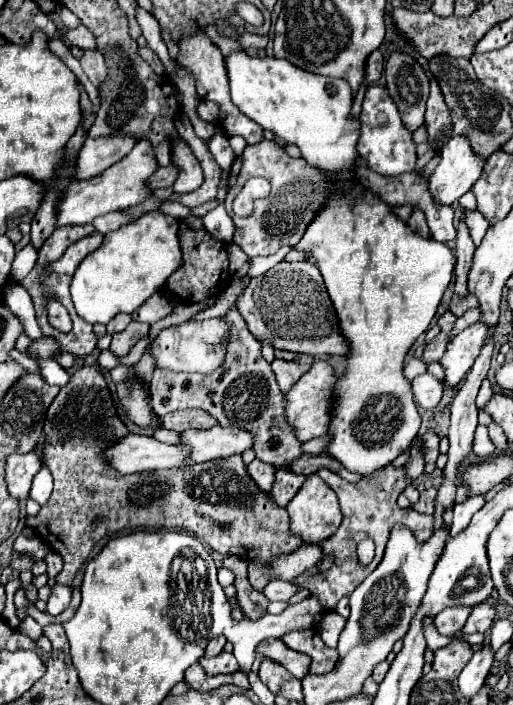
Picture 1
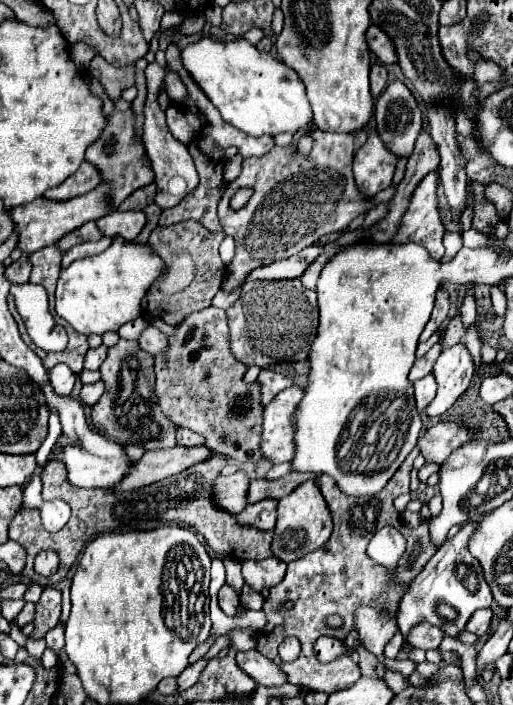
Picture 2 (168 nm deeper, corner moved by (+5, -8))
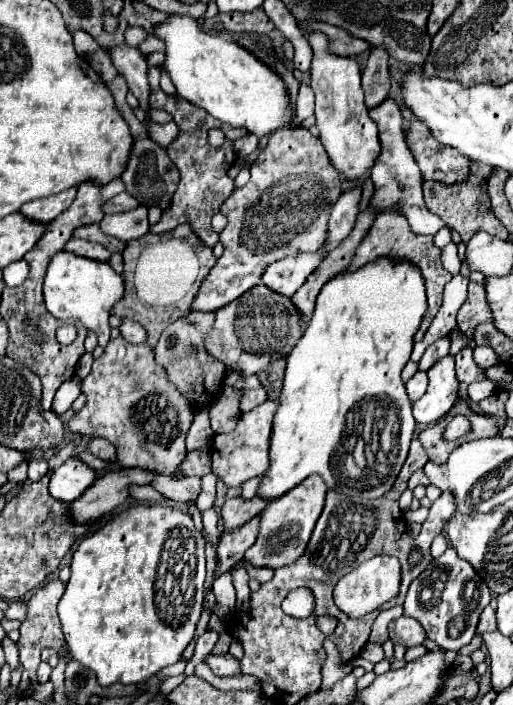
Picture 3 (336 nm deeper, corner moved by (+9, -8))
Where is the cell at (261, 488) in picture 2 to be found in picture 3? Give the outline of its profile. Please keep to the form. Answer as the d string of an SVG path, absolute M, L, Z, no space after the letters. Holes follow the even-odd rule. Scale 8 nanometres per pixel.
M239 496L227 500L221 508L221 518L223 518L225 530L241 528L245 522L249 522L253 516L261 514L263 510L265 510L263 500L255 500L255 498L253 500L239 500Z

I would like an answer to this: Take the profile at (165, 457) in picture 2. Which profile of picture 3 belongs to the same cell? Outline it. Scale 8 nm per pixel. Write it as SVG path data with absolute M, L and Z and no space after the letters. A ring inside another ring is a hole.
M123 468L117 472L105 472L69 506L69 516L77 524L93 524L101 516L113 512L129 496L131 484L149 484L155 472L143 472L141 468Z

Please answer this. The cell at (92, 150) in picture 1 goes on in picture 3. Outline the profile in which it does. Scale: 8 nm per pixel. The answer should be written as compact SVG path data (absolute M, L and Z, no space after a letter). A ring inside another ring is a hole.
M71 188L51 198L31 200L19 208L19 214L37 224L49 224L53 218L57 218L61 212L65 212L71 206L71 202L75 200L75 194L77 194L77 188Z

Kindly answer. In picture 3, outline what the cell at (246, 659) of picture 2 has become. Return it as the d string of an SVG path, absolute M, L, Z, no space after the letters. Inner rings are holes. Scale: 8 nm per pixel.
M207 654L203 658L203 662L217 674L217 676L231 676L231 674L239 674L239 662L231 656L231 654L221 654L221 656L215 656L215 654Z

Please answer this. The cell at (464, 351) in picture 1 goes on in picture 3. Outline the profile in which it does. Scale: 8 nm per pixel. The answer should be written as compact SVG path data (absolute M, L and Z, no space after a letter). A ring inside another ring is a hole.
M443 356L429 368L429 386L423 398L413 402L417 424L433 424L443 418L457 400L459 380L455 376L453 356Z

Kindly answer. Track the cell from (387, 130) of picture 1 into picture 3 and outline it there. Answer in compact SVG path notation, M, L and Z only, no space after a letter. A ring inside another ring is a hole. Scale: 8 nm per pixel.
M353 188L341 194L339 200L333 204L329 214L329 224L327 224L327 236L325 236L325 242L321 244L323 254L329 254L331 250L335 250L339 242L345 240L347 234L351 232L359 212L359 198L361 198L361 190Z

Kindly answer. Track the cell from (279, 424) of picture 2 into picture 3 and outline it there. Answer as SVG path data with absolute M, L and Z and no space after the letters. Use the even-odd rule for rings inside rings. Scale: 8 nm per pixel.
M263 402L261 406L253 408L251 412L243 414L237 422L237 428L229 434L215 434L211 438L211 460L213 468L211 472L223 480L225 486L241 486L245 480L261 476L267 470L269 464L269 452L267 452L267 442L271 436L271 424L273 424L273 414L275 414L277 402Z

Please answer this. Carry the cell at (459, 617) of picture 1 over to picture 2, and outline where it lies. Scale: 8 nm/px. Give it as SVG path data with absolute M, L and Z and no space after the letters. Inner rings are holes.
M419 624L411 630L411 636L407 638L407 642L415 648L431 650L431 648L439 648L443 638L445 638L445 632L441 628L431 626L431 624Z

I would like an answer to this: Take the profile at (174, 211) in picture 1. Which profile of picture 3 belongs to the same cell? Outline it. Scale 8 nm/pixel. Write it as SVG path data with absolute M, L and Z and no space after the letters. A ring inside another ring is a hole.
M140 205L121 214L107 214L99 222L99 226L105 234L115 236L123 242L137 240L149 232L148 208Z

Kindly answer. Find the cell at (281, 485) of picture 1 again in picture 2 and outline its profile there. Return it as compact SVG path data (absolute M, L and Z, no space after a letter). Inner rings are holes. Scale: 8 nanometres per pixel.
M263 498L247 506L239 514L239 520L243 520L243 524L255 524L257 528L273 528L277 520L277 502L275 498Z

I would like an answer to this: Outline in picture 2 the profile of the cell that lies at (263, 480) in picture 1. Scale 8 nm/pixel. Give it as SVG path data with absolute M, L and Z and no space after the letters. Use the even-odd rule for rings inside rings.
M239 470L233 476L221 476L215 482L217 494L215 500L219 500L221 508L227 508L227 512L239 514L249 502L247 502L247 490L249 490L249 476Z

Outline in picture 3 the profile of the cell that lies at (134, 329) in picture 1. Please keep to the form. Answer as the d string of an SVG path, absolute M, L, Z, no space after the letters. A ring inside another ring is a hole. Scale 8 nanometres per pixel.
M121 336L115 338L115 340L109 340L105 352L93 362L93 368L91 368L89 376L81 382L81 392L87 396L87 402L85 402L85 406L67 422L67 430L69 430L69 432L73 432L73 434L87 434L87 436L93 436L93 438L107 438L111 444L117 446L117 464L123 466L123 468L137 466L137 468L143 468L143 470L149 470L149 472L157 472L157 474L163 474L163 476L177 476L177 478L181 478L181 474L179 474L179 464L183 462L183 458L185 458L185 454L187 454L187 450L185 450L185 436L187 436L187 432L189 432L189 428L191 428L191 422L193 422L193 408L191 408L189 400L185 398L185 394L181 394L181 392L175 388L175 384L171 384L171 382L167 380L165 368L155 362L155 354L153 354L153 350L151 350L147 344L131 344L131 342L123 340Z

